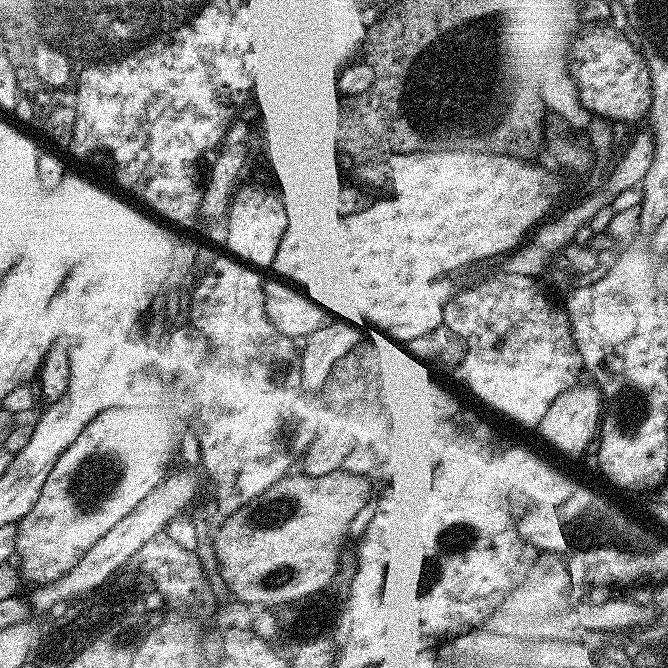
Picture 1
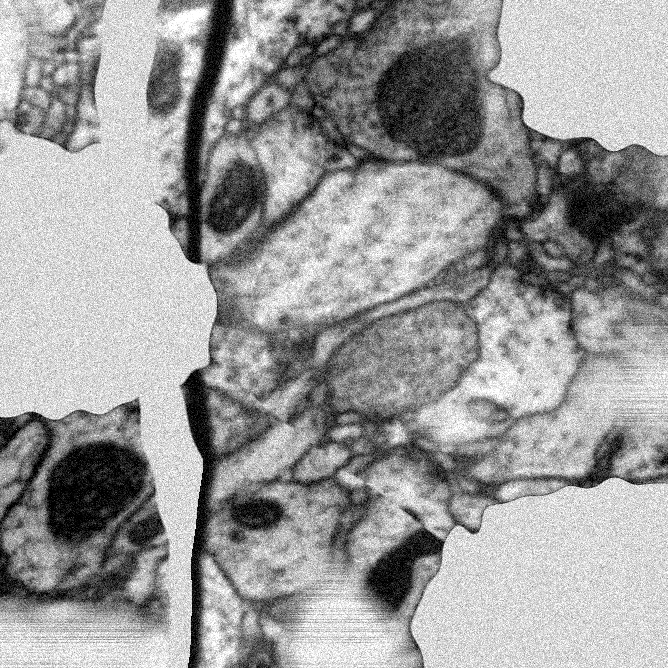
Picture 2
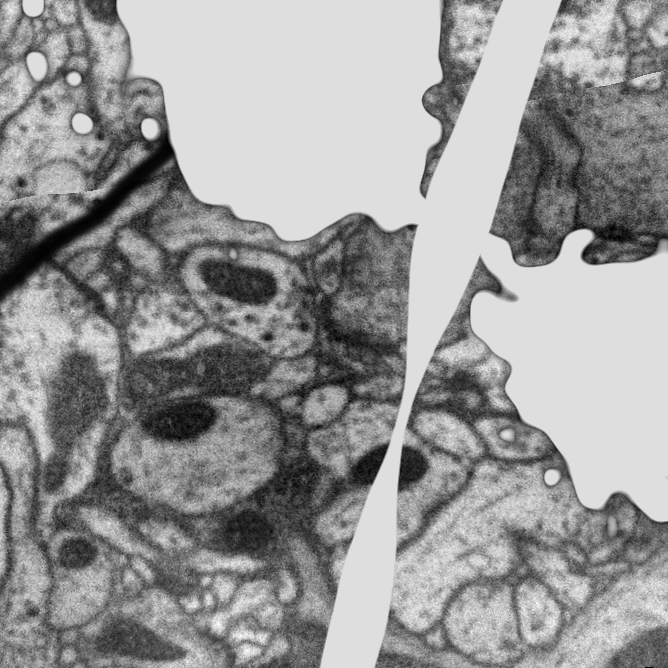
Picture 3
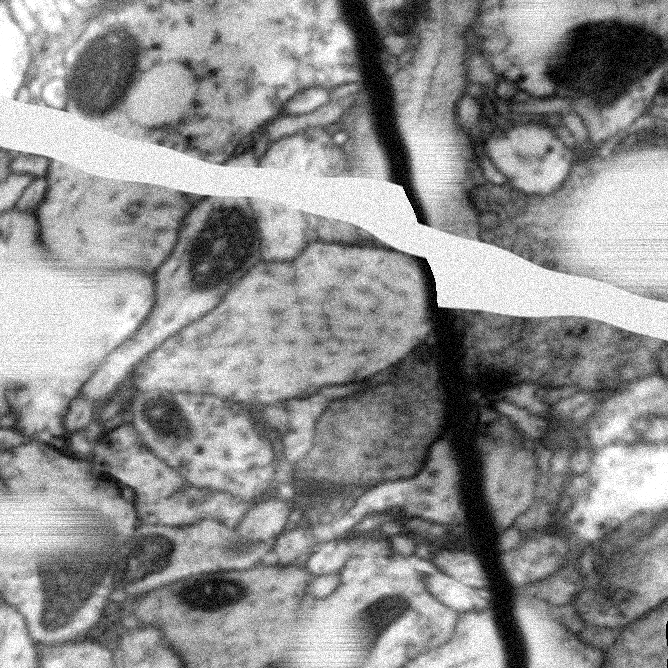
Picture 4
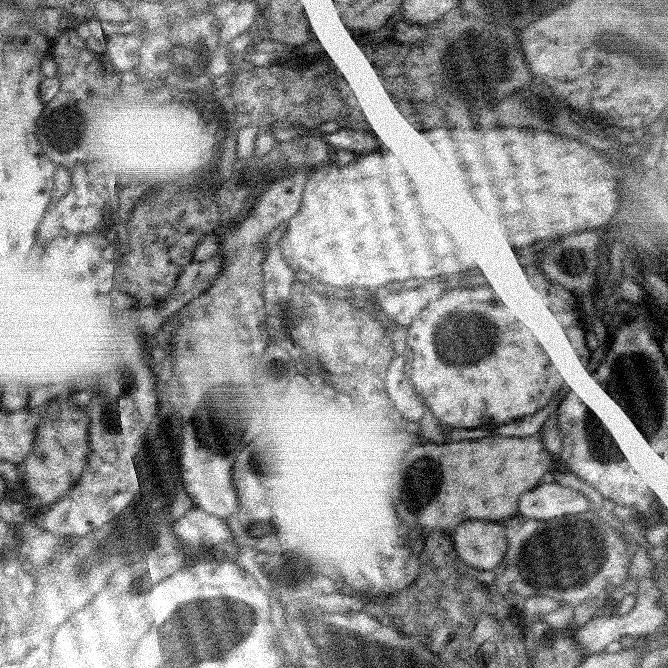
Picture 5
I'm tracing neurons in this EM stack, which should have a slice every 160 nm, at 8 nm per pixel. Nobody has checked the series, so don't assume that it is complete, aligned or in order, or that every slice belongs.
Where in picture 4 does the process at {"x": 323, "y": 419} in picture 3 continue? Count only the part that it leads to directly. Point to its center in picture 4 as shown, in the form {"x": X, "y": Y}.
{"x": 329, "y": 558}

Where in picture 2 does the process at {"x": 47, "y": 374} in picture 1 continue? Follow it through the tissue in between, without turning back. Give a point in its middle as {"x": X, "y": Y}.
{"x": 102, "y": 465}

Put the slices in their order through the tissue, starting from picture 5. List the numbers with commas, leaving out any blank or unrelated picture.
5, 1, 2, 4, 3

